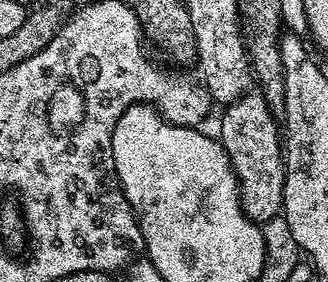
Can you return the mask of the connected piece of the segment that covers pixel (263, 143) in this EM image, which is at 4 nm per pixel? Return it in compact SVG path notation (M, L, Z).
M258 91L243 93L223 109L226 110L222 113L222 122L216 133L238 180L238 198L242 204L242 213L256 224L265 226L266 221L281 214L284 199L286 159L279 122L278 125L274 122L277 121L275 114L270 112L268 103Z

